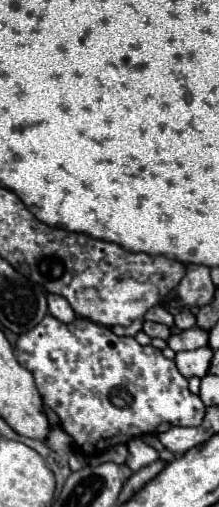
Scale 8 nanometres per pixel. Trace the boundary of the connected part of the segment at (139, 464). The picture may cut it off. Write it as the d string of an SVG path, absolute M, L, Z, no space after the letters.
M132 439L132 441L128 443L128 449L130 449L130 453L128 453L126 465L128 465L132 471L138 471L138 469L142 469L142 467L146 467L146 465L150 465L152 461L158 459L158 451L152 449L152 447L148 447L142 439Z

